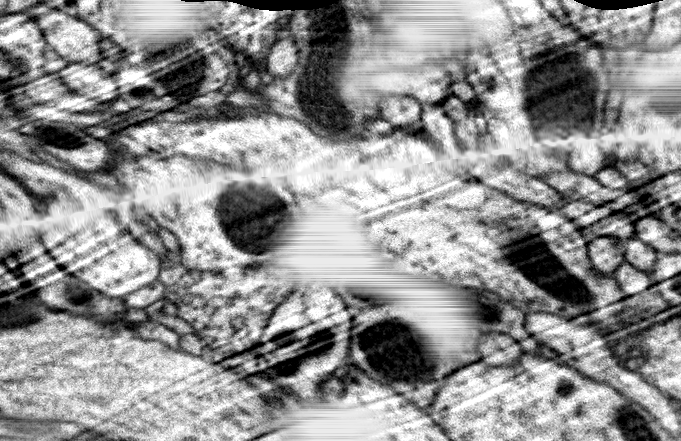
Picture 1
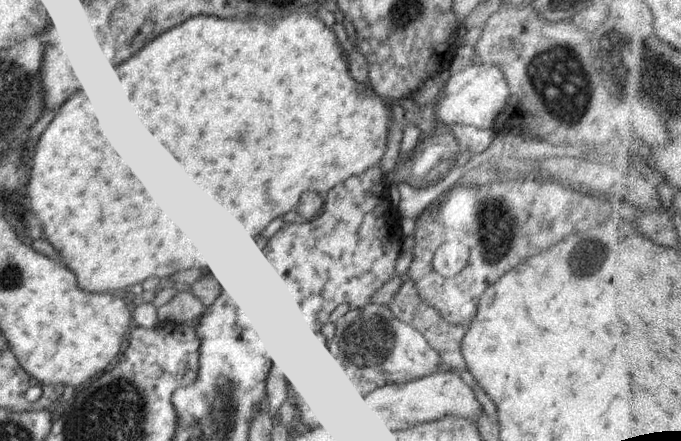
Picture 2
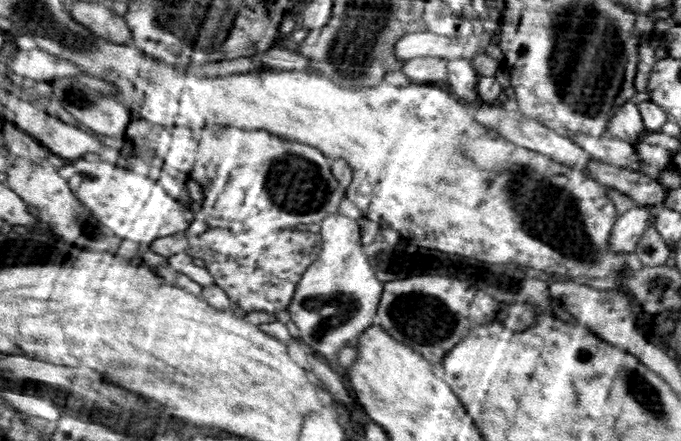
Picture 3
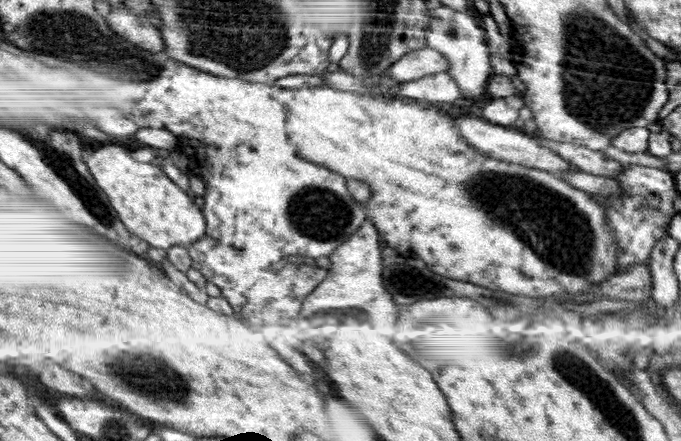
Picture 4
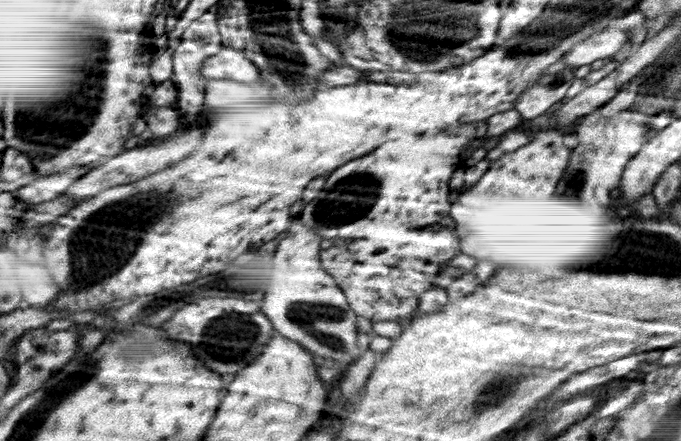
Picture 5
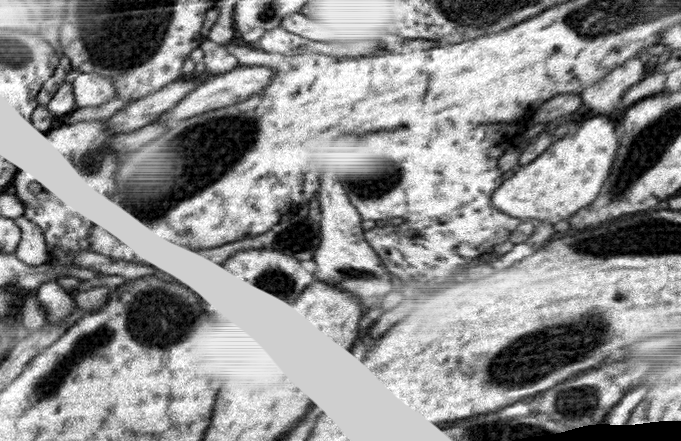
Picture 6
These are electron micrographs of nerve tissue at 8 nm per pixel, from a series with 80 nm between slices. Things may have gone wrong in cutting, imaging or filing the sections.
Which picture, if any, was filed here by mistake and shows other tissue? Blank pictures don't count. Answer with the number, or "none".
2

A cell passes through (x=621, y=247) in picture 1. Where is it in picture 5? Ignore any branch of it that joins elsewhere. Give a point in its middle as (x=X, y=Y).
(x=37, y=287)

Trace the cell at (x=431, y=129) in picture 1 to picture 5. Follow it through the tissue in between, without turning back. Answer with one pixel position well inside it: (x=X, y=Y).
(x=202, y=38)

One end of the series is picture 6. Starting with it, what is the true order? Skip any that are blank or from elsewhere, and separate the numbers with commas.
6, 4, 5, 3, 1

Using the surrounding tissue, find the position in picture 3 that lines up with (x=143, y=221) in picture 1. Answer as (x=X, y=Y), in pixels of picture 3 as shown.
(x=180, y=184)

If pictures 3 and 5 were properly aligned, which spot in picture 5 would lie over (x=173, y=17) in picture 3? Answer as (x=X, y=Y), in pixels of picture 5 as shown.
(x=455, y=30)

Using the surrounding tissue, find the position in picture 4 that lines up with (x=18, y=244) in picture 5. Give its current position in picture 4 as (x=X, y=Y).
(x=646, y=227)

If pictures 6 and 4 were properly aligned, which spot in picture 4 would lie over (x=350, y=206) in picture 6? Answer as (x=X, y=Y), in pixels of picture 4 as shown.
(x=346, y=248)

